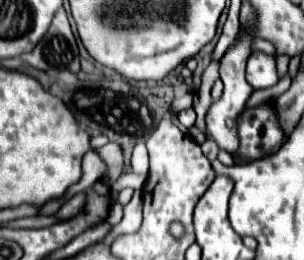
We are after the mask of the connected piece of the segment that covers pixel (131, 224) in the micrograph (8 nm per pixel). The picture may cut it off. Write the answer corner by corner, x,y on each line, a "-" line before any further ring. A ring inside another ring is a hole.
137,190
133,194
133,198
129,200
129,204
125,206
125,216
123,220
113,226
113,230
109,232
109,236
103,240
105,244
111,244
113,236
119,236
119,234
131,234
131,232
137,232
139,226
141,226
141,210
143,210
143,200
141,200
141,190

